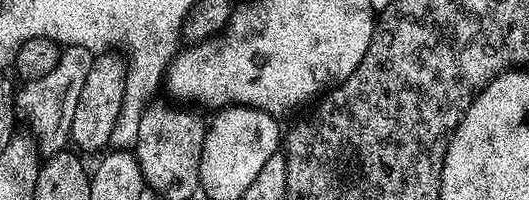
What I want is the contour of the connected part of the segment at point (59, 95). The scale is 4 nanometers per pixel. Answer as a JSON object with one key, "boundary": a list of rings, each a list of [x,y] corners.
{"boundary":[[[69,45],[61,52],[58,67],[54,67],[50,75],[42,75],[42,79],[34,79],[27,86],[28,97],[24,91],[17,92],[16,108],[22,111],[23,120],[24,117],[28,120],[36,136],[35,148],[41,154],[59,153],[69,144],[74,107],[78,107],[78,95],[82,95],[82,83],[86,83],[86,75],[90,75],[93,60],[93,53],[86,47]]]}

